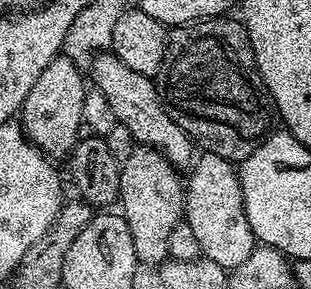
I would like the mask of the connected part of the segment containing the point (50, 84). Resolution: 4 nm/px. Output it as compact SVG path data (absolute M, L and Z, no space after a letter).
M63 54L55 56L50 66L38 74L38 82L30 86L30 94L26 94L26 102L20 107L18 123L25 136L49 158L67 157L81 135L86 76L80 73L80 69L81 65L70 57Z

